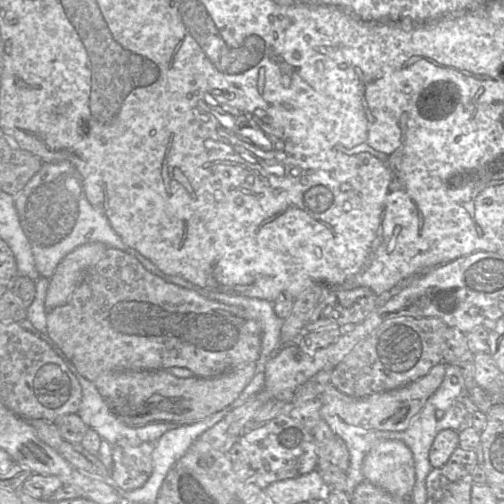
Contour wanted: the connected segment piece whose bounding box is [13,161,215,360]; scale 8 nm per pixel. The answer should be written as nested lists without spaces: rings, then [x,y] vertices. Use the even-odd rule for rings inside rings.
[[[68,161],[43,163],[40,170],[13,197],[22,229],[32,250],[36,269],[41,276],[35,281],[35,298],[27,308],[26,319],[39,332],[43,333],[43,338],[49,343],[51,349],[65,360],[69,359],[46,334],[45,298],[49,278],[52,277],[57,265],[68,253],[79,246],[95,242],[103,243],[109,248],[120,249],[132,255],[154,275],[163,278],[167,282],[197,291],[201,295],[204,292],[215,292],[196,287],[182,277],[163,273],[149,259],[127,246],[113,230],[106,215],[88,201],[81,175]]]

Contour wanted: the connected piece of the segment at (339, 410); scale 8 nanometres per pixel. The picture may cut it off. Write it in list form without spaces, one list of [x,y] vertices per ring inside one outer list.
[[[442,362],[418,380],[400,388],[378,392],[363,398],[356,398],[340,392],[331,383],[327,384],[319,396],[329,411],[337,414],[345,423],[368,429],[403,431],[412,418],[424,407],[426,401],[436,392],[445,376],[446,363]]]

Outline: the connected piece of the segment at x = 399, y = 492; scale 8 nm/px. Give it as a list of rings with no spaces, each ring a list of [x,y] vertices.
[[[382,440],[366,455],[362,465],[365,479],[402,498],[410,498],[416,482],[414,457],[400,440]]]

